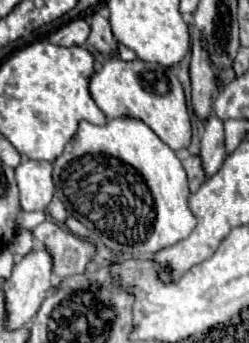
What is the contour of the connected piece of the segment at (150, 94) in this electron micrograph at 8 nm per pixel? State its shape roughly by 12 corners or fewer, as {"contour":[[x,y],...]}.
{"contour":[[110,58],[90,94],[106,118],[138,118],[190,146],[172,68]]}

